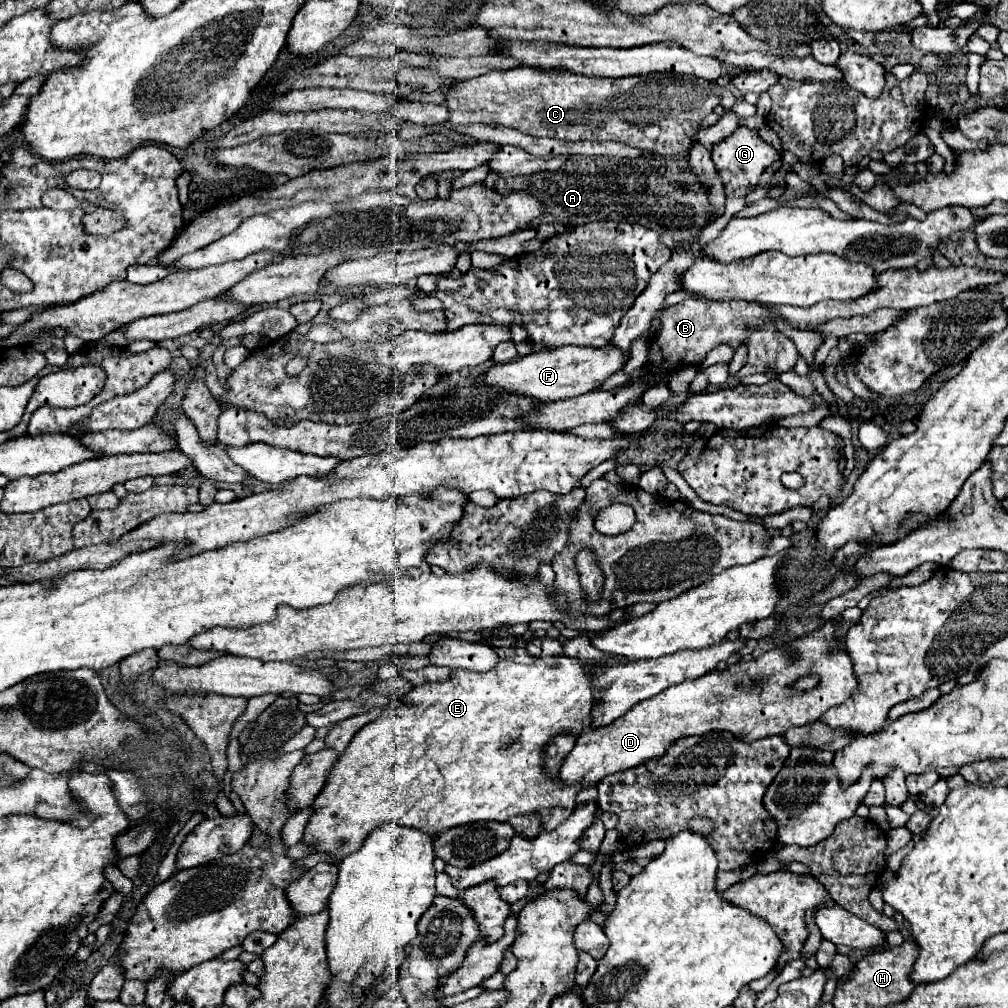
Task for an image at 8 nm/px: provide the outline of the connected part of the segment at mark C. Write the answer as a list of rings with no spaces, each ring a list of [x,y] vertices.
[[[532,66],[514,68],[508,72],[488,72],[484,76],[464,80],[452,86],[446,94],[446,106],[450,108],[452,124],[504,124],[528,132],[530,136],[546,136],[560,140],[612,140],[626,146],[636,146],[642,150],[652,150],[660,156],[676,156],[690,150],[690,138],[698,130],[702,118],[710,114],[720,104],[720,98],[712,92],[710,100],[710,82],[692,78],[692,76],[672,76],[668,72],[656,72],[656,76],[632,76],[620,80],[608,78],[590,78],[582,74],[572,74],[568,70],[538,70]]]

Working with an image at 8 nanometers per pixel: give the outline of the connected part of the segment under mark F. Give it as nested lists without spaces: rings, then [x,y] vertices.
[[[606,344],[602,348],[560,346],[554,350],[532,352],[516,362],[496,364],[482,376],[482,382],[510,390],[510,392],[526,394],[526,396],[542,400],[542,402],[556,402],[556,400],[576,398],[576,396],[582,396],[582,394],[588,394],[588,392],[600,388],[604,384],[604,380],[608,376],[612,376],[614,372],[622,370],[626,366],[626,362],[628,362],[628,354],[612,344]]]

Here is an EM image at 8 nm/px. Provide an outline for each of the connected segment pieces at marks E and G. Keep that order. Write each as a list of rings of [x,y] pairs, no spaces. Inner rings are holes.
[[[556,656],[556,662],[560,664],[558,668],[548,668],[544,664],[544,660],[534,658],[532,664],[516,664],[510,660],[500,660],[496,664],[496,668],[488,670],[488,672],[472,672],[472,670],[452,670],[452,678],[446,682],[434,682],[434,684],[424,684],[414,688],[412,692],[406,694],[404,700],[408,700],[408,704],[400,704],[400,708],[392,706],[392,708],[384,708],[384,712],[370,724],[366,724],[364,728],[360,728],[356,732],[356,736],[350,740],[348,748],[342,752],[342,756],[332,764],[332,768],[328,770],[328,780],[326,786],[322,788],[322,792],[316,796],[314,804],[312,804],[312,816],[306,824],[306,832],[304,832],[304,844],[314,846],[316,852],[324,852],[330,856],[332,864],[340,864],[346,856],[350,856],[352,852],[356,852],[364,840],[368,838],[368,834],[372,830],[376,830],[378,826],[382,826],[384,822],[392,822],[392,824],[400,824],[400,826],[408,826],[414,830],[420,830],[424,834],[430,836],[438,836],[450,828],[462,826],[462,824],[470,824],[470,822],[508,822],[512,816],[524,816],[524,814],[540,814],[540,822],[544,826],[544,830],[554,830],[560,822],[564,822],[572,810],[574,810],[574,798],[576,798],[576,788],[560,788],[560,780],[548,780],[542,772],[542,750],[546,746],[546,742],[550,740],[552,734],[560,734],[560,732],[574,732],[580,734],[582,730],[586,730],[592,722],[590,710],[594,706],[594,698],[592,698],[592,680],[588,680],[588,672],[586,666],[580,666],[580,660],[576,658],[568,658],[568,656]]]
[[[738,126],[728,138],[724,138],[720,144],[714,144],[714,150],[712,150],[712,160],[714,160],[714,166],[716,166],[716,172],[720,174],[722,178],[722,184],[724,184],[724,190],[726,190],[726,196],[728,198],[744,198],[746,194],[750,194],[760,176],[764,174],[766,168],[770,168],[776,160],[780,160],[780,154],[776,152],[776,148],[768,142],[764,142],[756,130],[750,130],[746,126]]]

